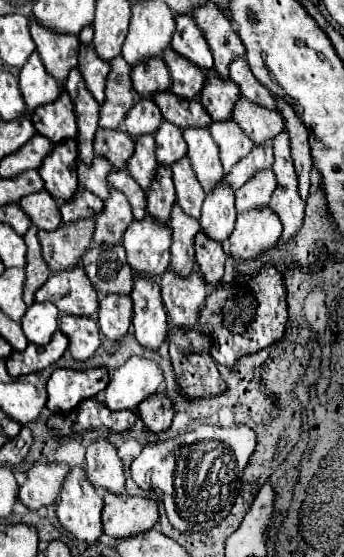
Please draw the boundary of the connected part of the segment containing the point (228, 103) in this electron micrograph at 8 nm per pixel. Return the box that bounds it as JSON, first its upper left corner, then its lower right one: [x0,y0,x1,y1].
[198,68,238,120]

